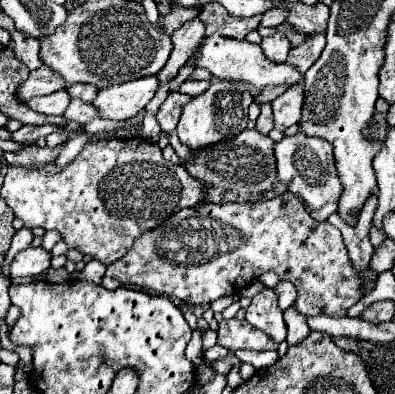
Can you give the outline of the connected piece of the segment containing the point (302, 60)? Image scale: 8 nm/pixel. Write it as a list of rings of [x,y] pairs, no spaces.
[[[325,35],[317,37],[307,37],[307,41],[299,47],[292,48],[287,57],[287,63],[299,69],[299,73],[307,73],[307,69],[319,59],[325,47]]]

